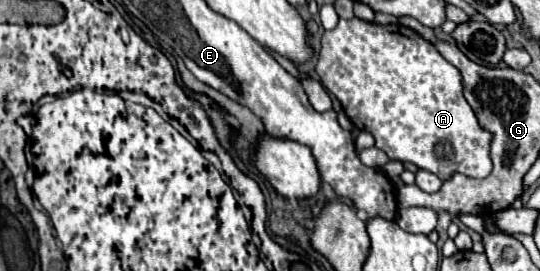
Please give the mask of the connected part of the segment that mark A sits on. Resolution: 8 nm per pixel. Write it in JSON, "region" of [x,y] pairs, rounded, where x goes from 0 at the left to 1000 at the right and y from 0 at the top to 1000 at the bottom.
{"region":[[[661,63],[628,70],[617,114],[602,114],[594,144],[591,225],[583,247],[602,328],[617,343],[657,469],[694,506],[694,542],[717,565],[720,587],[769,601],[776,624],[806,638],[817,668],[839,638],[869,653],[902,653],[909,638],[906,528],[909,491],[894,483],[880,417],[857,358],[850,262],[813,203],[802,159],[787,151],[765,107],[746,92],[698,92]]]}

